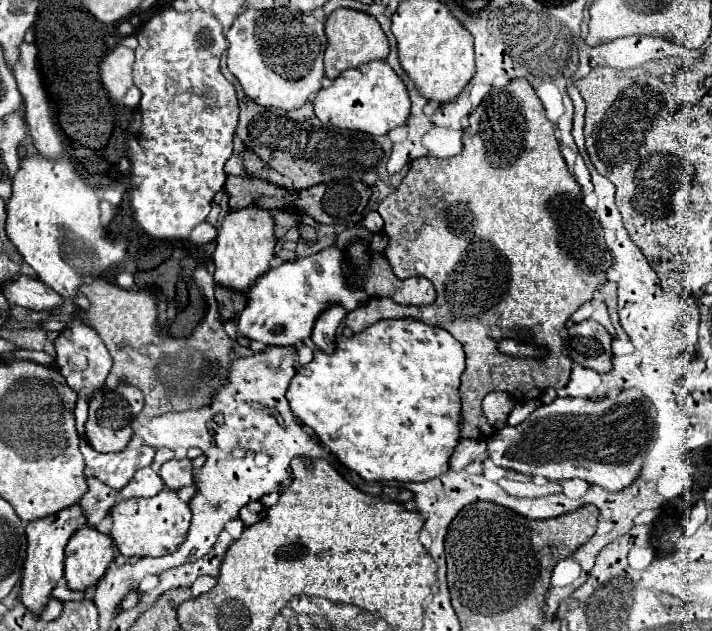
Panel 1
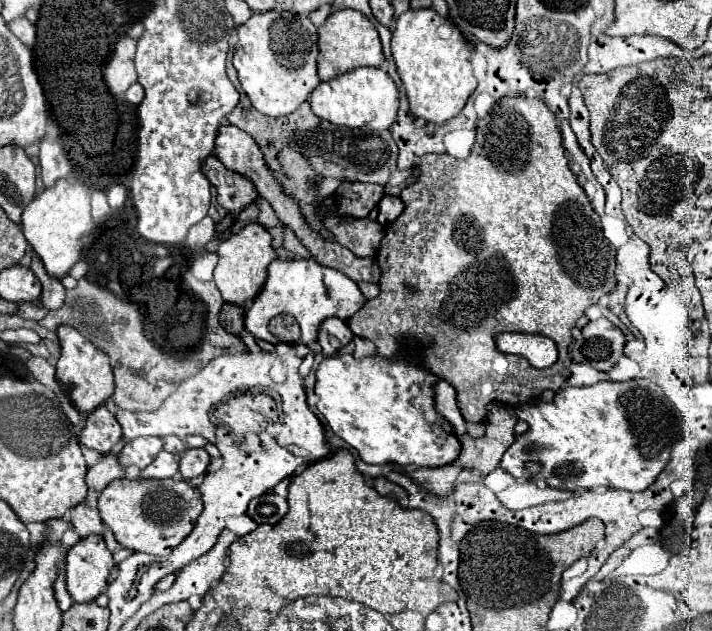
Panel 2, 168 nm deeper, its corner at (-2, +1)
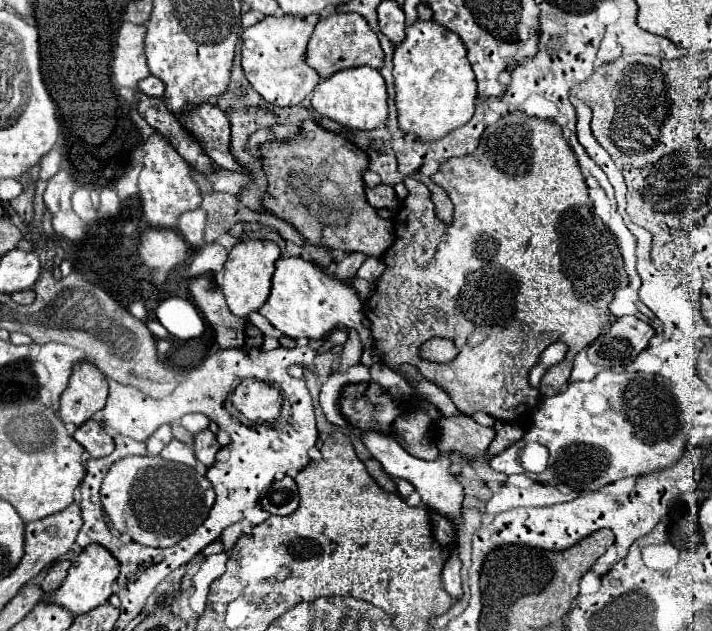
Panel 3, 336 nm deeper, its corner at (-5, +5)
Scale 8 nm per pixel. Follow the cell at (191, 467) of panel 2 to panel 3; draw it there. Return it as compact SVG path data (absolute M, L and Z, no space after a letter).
M203 429L201 433L195 435L195 445L193 445L193 447L195 447L195 457L197 457L203 465L207 465L207 467L213 465L215 455L217 455L217 451L221 449L221 445L219 445L215 433L211 433L209 429Z

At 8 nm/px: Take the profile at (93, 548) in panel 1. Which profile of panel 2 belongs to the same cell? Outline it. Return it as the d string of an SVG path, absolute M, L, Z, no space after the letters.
M88 535L70 547L66 557L66 585L76 603L88 603L108 585L114 557L100 535Z

